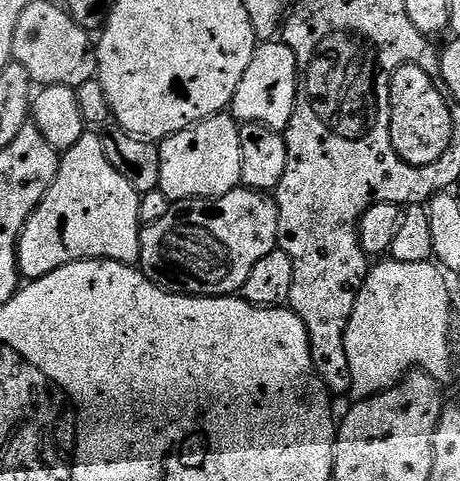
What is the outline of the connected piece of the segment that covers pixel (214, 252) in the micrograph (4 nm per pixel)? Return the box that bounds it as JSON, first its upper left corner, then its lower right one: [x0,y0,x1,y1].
[139,187,279,297]

